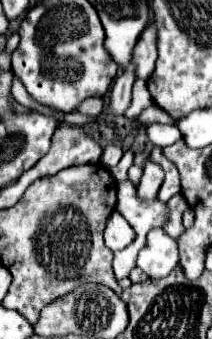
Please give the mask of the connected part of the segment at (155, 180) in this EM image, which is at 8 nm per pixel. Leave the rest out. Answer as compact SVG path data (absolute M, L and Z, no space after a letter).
M146 162L146 168L144 168L144 174L142 174L142 180L140 184L136 186L136 196L144 202L152 202L156 200L156 194L158 194L158 188L164 180L164 172L160 172L160 166L156 166L154 162Z

